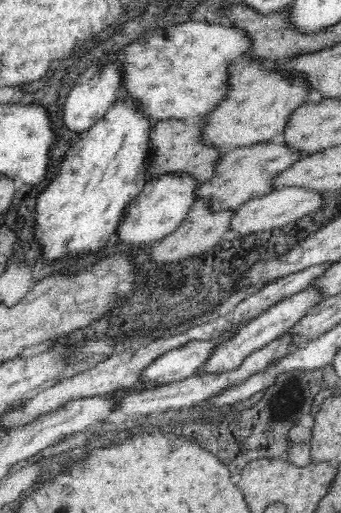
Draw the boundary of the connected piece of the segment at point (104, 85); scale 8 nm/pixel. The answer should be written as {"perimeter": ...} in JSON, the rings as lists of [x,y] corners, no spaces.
{"perimeter":[[[112,65],[71,88],[62,106],[65,129],[81,135],[103,119],[105,112],[122,97],[120,76],[120,68]]]}

